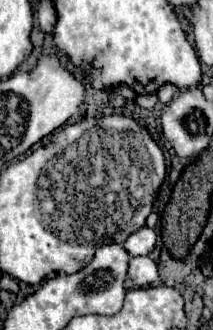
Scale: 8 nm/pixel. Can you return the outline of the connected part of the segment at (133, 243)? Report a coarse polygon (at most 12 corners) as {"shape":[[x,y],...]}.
{"shape":[[144,227],[132,233],[124,249],[130,257],[154,249],[154,231]]}

